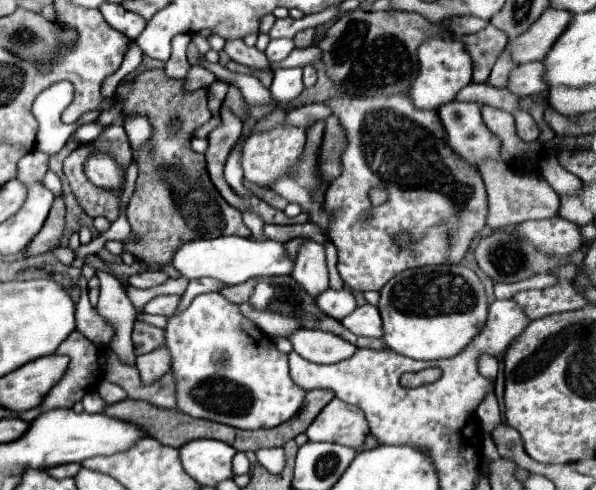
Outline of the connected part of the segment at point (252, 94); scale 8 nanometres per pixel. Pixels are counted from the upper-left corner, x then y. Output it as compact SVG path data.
M202 58L198 60L198 64L204 66L206 70L210 70L210 72L214 72L216 78L226 80L226 82L230 82L230 84L236 84L236 86L242 90L244 98L246 98L250 104L272 104L272 98L270 98L268 88L264 88L254 76L232 74L232 72L226 70L224 66L220 66L220 64L210 64L210 62L202 60Z

